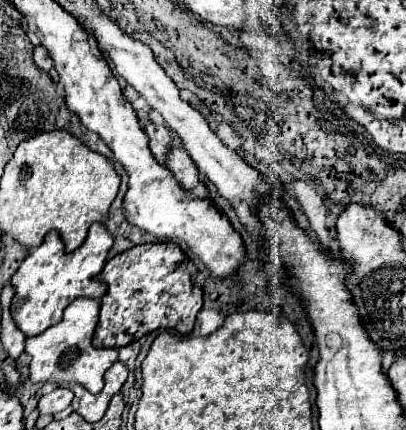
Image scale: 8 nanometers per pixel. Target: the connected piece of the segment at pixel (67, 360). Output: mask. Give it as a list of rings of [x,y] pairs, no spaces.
[[[74,299],[66,311],[64,319],[46,329],[42,335],[26,339],[26,353],[30,355],[30,381],[32,383],[78,383],[90,393],[100,393],[104,387],[104,373],[118,359],[118,349],[96,349],[92,345],[92,335],[98,323],[100,303],[96,299]]]

